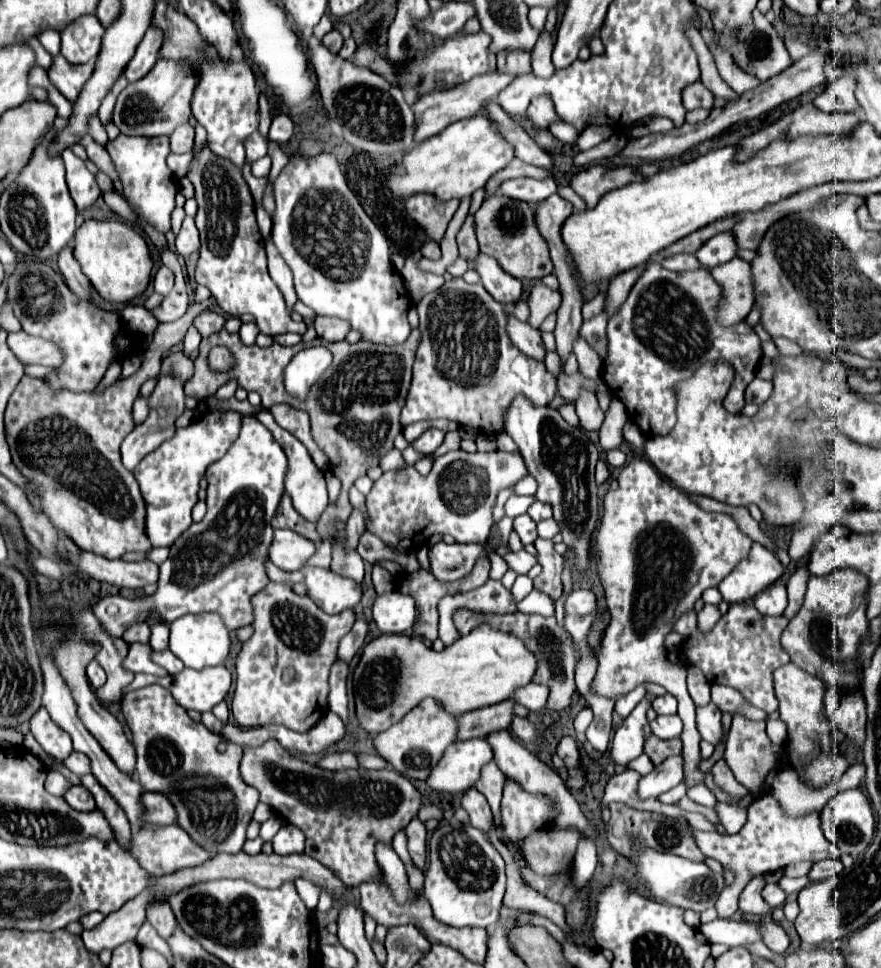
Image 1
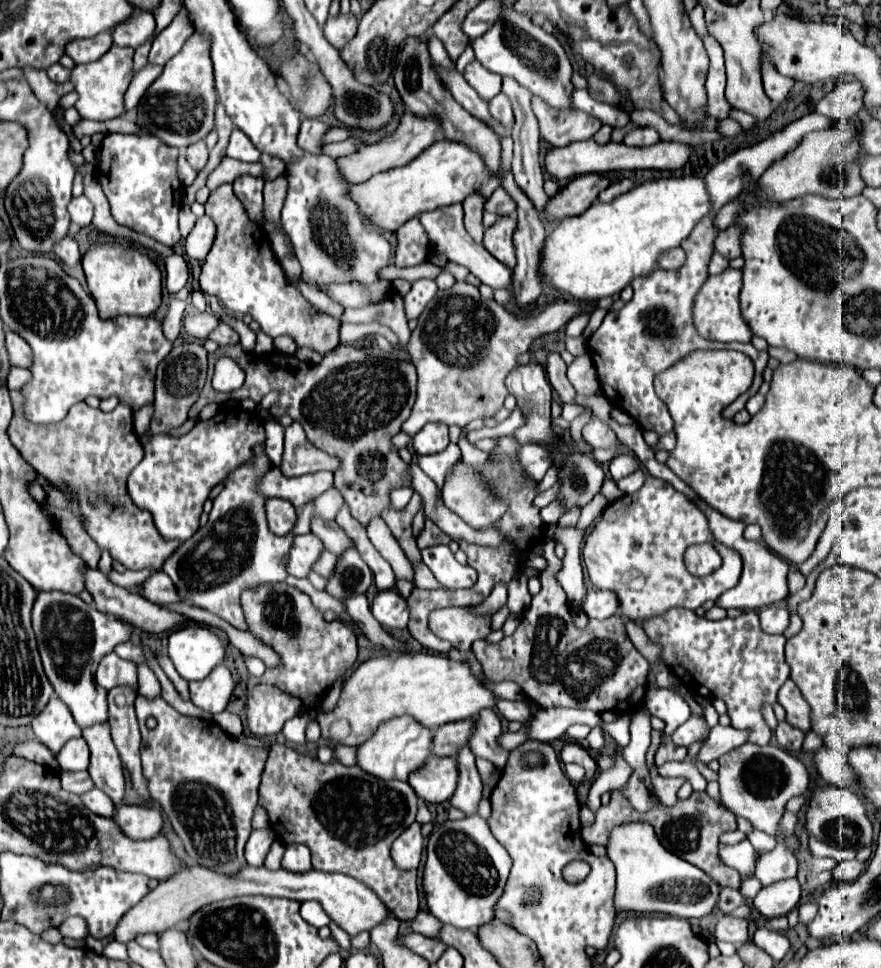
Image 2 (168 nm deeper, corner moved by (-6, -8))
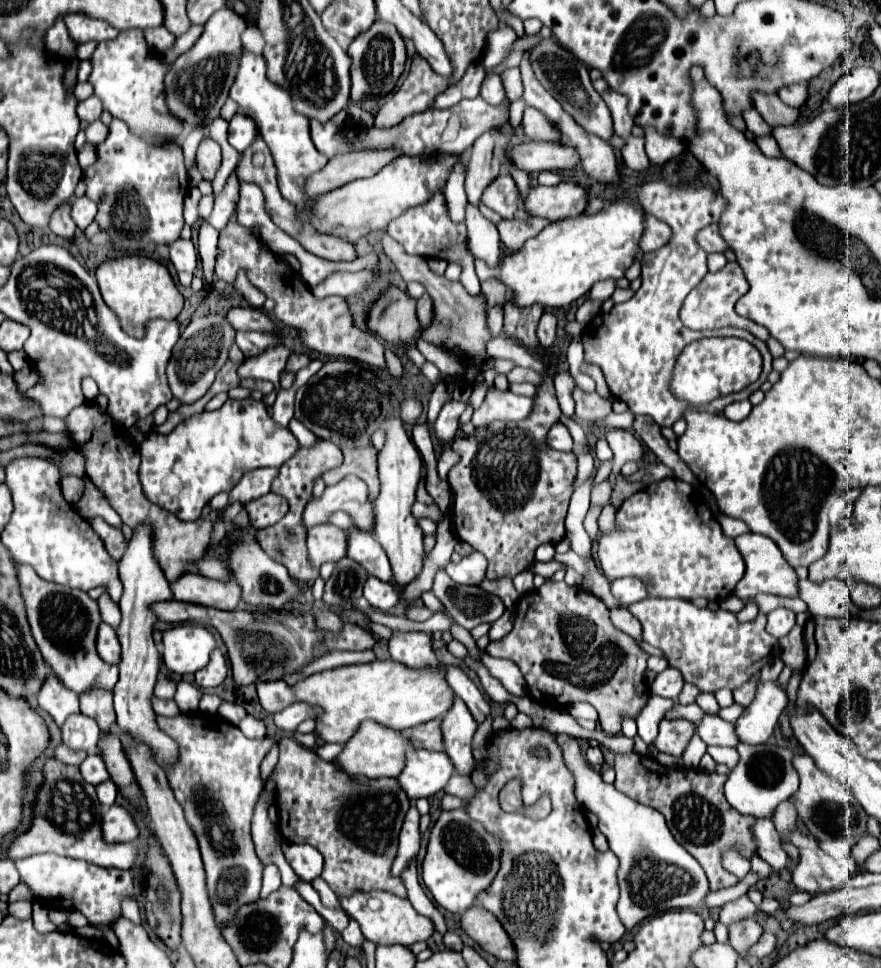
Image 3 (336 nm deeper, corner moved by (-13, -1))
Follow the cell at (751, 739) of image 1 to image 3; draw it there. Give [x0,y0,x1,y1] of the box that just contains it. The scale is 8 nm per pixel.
[628,599,780,691]

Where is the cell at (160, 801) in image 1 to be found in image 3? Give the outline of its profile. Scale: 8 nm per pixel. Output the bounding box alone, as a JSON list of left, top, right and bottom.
[102,805,140,843]

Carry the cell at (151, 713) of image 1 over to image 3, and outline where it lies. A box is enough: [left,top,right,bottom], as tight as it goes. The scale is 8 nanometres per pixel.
[156,711,274,923]

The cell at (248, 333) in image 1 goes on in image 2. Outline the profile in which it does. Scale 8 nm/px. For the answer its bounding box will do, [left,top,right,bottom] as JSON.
[255,332,273,356]

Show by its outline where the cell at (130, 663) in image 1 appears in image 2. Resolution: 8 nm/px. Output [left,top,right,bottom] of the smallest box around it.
[138,664,161,699]

